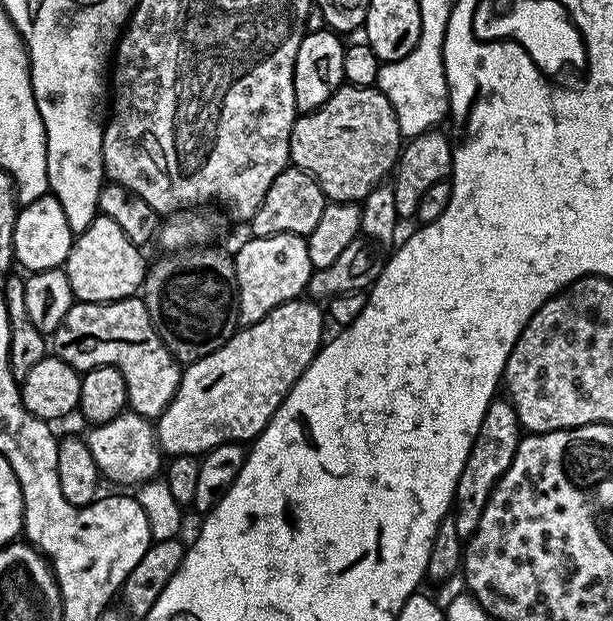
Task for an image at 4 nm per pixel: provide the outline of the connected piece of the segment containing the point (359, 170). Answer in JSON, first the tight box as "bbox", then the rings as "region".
{"bbox":[290,85,403,204],"region":[[[343,85],[335,89],[332,97],[328,97],[328,101],[316,111],[308,111],[295,118],[290,134],[290,163],[316,180],[327,200],[361,204],[372,189],[383,186],[385,179],[382,178],[385,175],[387,178],[393,172],[403,146],[400,125],[392,105],[388,105],[388,97],[384,97],[384,93],[374,85]]]}

